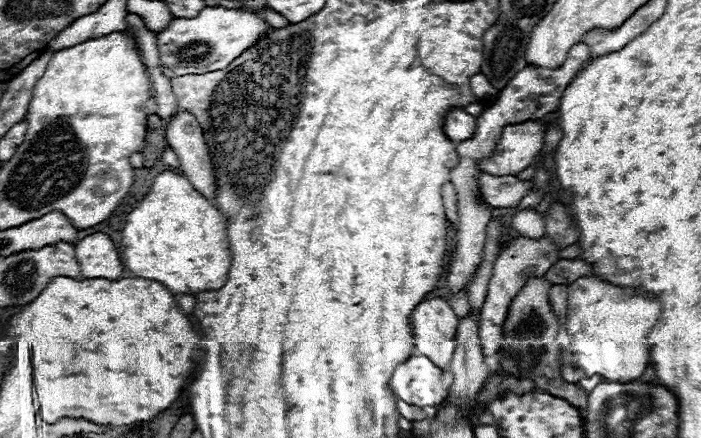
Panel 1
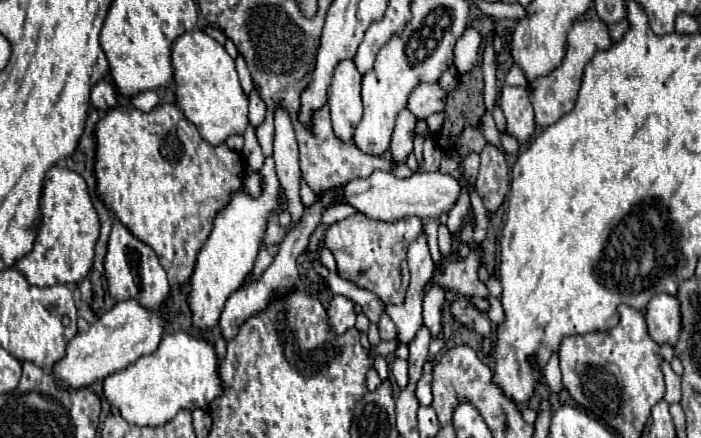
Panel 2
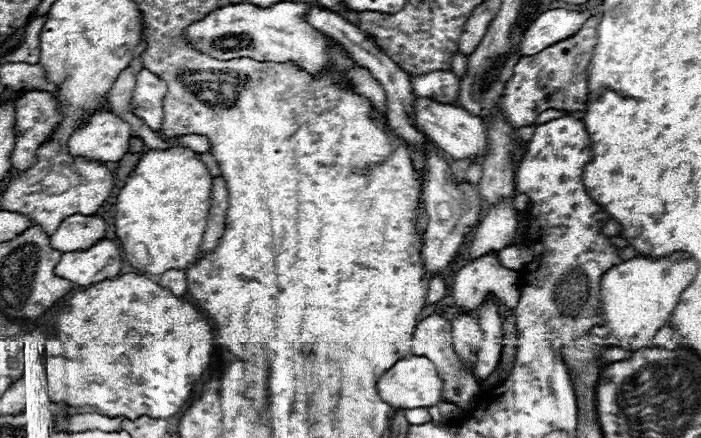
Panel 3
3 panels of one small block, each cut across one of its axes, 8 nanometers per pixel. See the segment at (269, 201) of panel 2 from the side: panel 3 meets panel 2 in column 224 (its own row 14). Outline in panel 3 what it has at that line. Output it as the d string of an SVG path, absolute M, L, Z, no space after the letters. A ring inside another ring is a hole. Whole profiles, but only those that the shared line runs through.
M278 2L272 4L268 8L256 6L256 4L228 4L228 6L220 6L214 12L206 14L202 20L192 22L186 28L186 40L192 44L194 50L208 54L210 58L216 60L232 60L232 58L254 58L260 62L296 62L302 68L306 68L310 74L322 70L322 68L330 68L332 72L340 74L338 70L334 70L334 66L328 62L326 56L326 42L322 32L318 32L316 28L312 28L302 16L306 12L306 6L302 2Z

